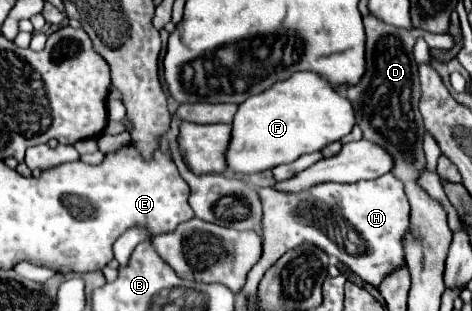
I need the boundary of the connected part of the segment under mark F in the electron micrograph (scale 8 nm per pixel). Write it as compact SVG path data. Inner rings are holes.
M298 72L276 82L268 90L250 96L238 106L232 122L232 138L226 150L226 164L232 172L254 174L280 164L294 162L302 154L318 152L322 146L350 134L354 110L332 84L314 72Z

